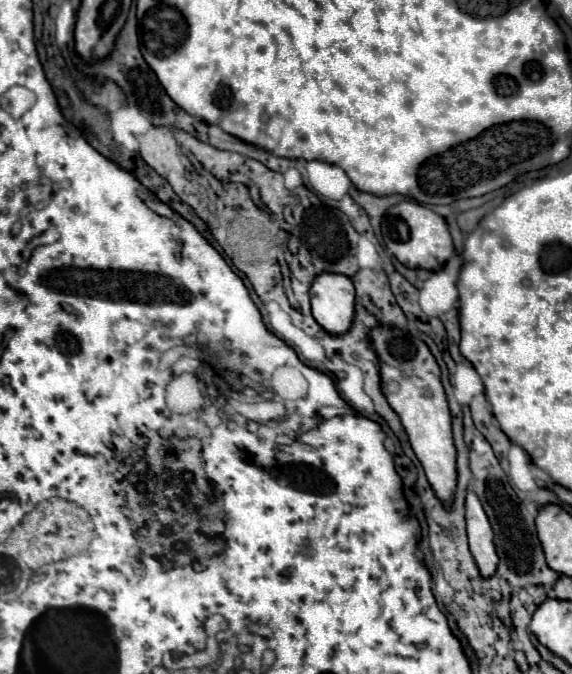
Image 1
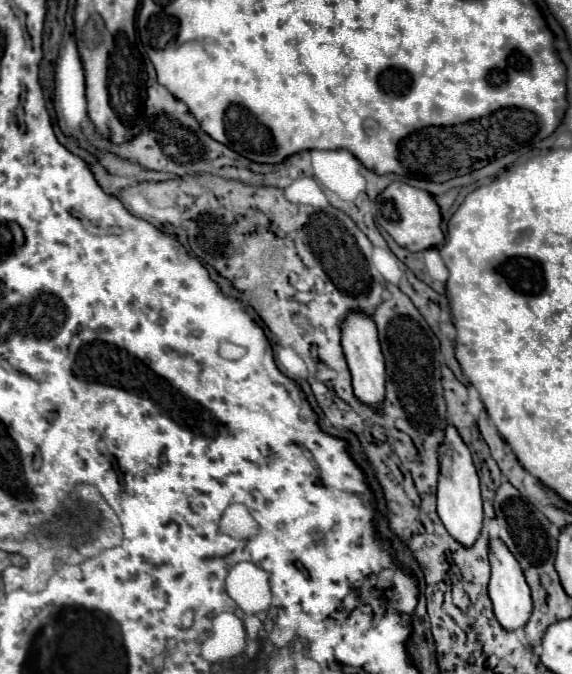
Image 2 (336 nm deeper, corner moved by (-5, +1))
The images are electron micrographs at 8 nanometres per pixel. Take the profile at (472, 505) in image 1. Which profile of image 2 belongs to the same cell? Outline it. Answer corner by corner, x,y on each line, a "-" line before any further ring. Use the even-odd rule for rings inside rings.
492,537
488,545
490,545
488,559
490,559
490,567
492,567
492,577
488,583
488,595
490,595
492,605
494,605
494,615
504,629
512,631
512,629
524,627
530,613
532,613
532,599
530,599
530,589
524,581
522,569
518,565
518,561
514,559
514,555
510,553
510,549
506,547
506,543
502,543
500,537

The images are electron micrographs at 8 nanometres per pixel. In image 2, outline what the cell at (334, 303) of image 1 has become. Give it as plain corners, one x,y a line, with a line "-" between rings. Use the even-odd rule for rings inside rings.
352,311
342,321
342,349
346,363
352,373
352,385
354,395
362,399
362,403
370,407
380,407
384,401
384,381
386,381
386,369
384,369
384,355
378,343
378,331
370,315
362,311

